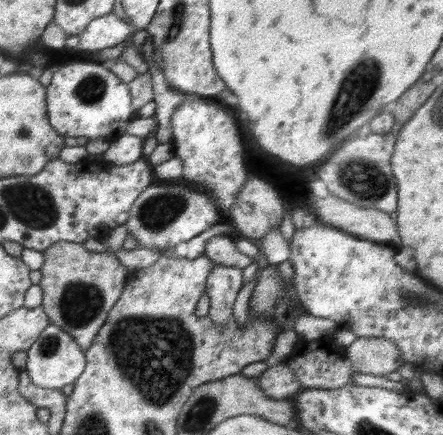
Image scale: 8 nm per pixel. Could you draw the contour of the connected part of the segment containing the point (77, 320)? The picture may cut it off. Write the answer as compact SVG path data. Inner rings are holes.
M60 240L43 250L44 264L40 288L44 292L42 306L49 322L64 329L76 340L82 350L90 348L94 336L106 322L108 312L125 288L129 269L115 255L92 252L84 243Z

